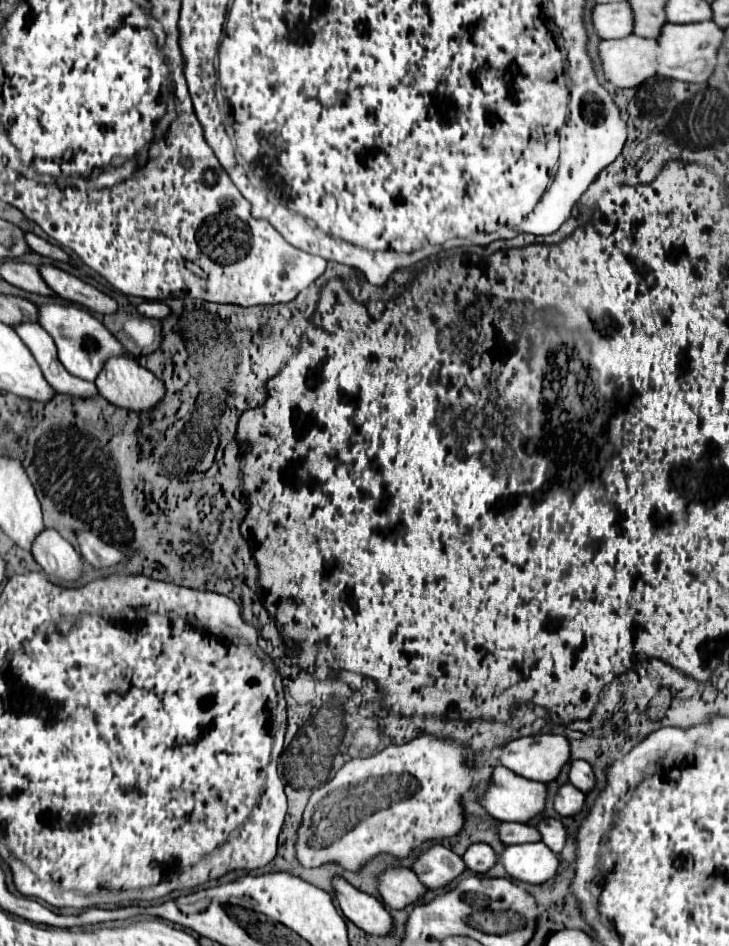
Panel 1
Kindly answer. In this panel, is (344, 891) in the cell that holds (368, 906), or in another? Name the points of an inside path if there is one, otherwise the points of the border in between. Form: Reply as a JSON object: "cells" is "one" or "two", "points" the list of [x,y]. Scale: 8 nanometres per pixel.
{"cells":"one","points":[[357,899]]}

